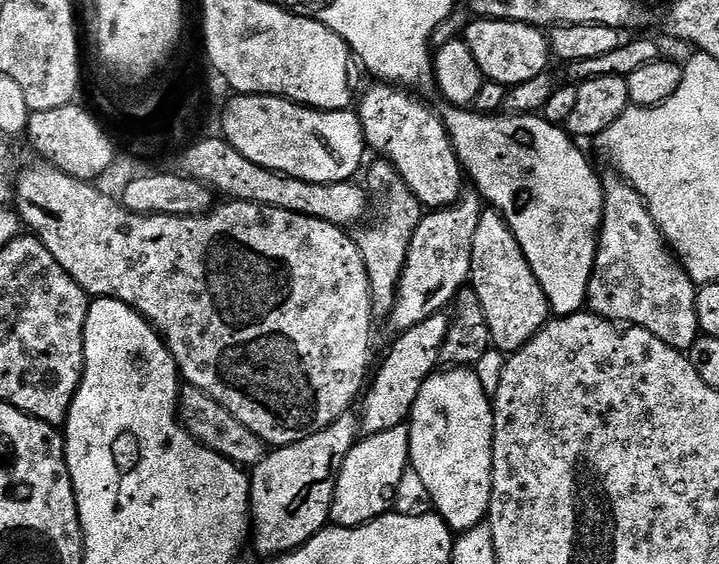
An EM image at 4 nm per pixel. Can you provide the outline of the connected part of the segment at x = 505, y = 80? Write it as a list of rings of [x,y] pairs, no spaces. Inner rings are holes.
[[[483,18],[469,21],[462,32],[462,39],[466,46],[470,46],[470,54],[474,54],[474,62],[478,62],[478,70],[482,70],[485,80],[511,86],[530,82],[530,78],[538,78],[549,71],[548,60],[553,59],[550,40],[535,24]]]

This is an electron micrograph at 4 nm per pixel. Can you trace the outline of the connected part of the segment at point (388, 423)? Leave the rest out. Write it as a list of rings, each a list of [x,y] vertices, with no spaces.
[[[447,311],[435,312],[430,318],[426,318],[426,322],[418,322],[418,326],[410,326],[410,330],[395,337],[396,341],[393,342],[388,357],[381,362],[377,372],[375,369],[358,404],[358,428],[364,436],[382,434],[382,430],[404,424],[411,416],[414,398],[418,398],[422,382],[426,382],[426,378],[437,371],[440,364],[440,347],[446,342],[449,323]]]

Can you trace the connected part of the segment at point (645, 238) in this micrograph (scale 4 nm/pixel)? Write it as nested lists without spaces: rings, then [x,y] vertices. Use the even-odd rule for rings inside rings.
[[[616,174],[611,175],[603,177],[604,217],[600,223],[600,241],[596,243],[594,270],[588,283],[587,311],[620,326],[644,328],[670,347],[687,350],[694,346],[694,342],[702,334],[696,309],[697,285],[693,284],[683,264],[660,233],[660,228],[644,205],[642,197],[627,180]]]

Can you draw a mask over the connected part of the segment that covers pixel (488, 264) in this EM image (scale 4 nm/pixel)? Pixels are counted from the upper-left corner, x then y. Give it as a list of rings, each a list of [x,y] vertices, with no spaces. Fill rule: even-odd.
[[[495,210],[485,211],[478,222],[478,230],[474,230],[470,288],[475,292],[478,302],[482,306],[482,314],[486,318],[486,326],[492,339],[491,347],[497,352],[505,354],[517,352],[519,348],[526,346],[526,342],[533,340],[550,319],[548,299],[538,278],[534,278],[534,270],[530,270],[530,266],[526,262],[526,254],[522,254],[522,246],[518,246],[510,226]]]

